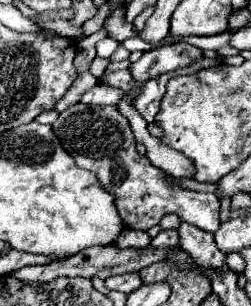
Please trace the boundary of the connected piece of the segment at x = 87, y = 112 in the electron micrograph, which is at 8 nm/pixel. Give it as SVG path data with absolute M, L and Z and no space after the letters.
M74 104L60 112L52 124L54 134L60 138L62 148L76 160L80 168L96 174L100 186L114 194L118 214L126 228L150 230L160 222L164 214L178 214L188 224L198 226L206 232L216 232L220 228L220 200L216 194L200 194L192 190L182 190L164 180L164 172L150 164L146 156L140 156L134 148L134 134L128 120L120 114L116 106L88 106Z

